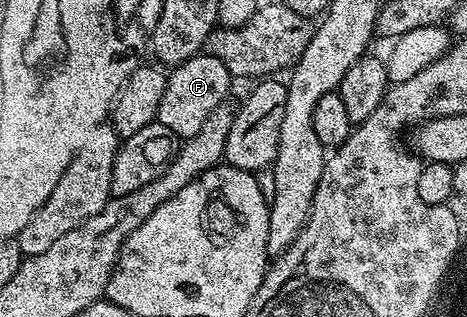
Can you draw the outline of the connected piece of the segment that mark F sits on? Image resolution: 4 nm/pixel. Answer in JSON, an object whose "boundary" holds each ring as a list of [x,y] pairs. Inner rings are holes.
{"boundary":[[[197,54],[189,58],[186,62],[175,65],[167,73],[166,91],[162,93],[162,102],[158,102],[158,114],[155,123],[167,126],[169,130],[174,130],[174,134],[181,141],[186,141],[210,118],[218,106],[229,99],[228,91],[234,84],[234,77],[218,62],[218,58],[211,54]]]}

